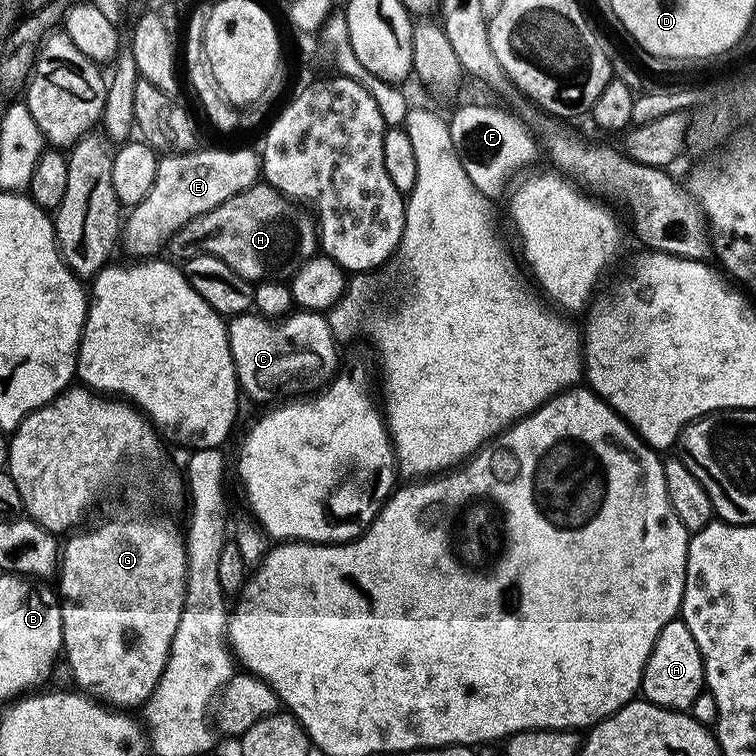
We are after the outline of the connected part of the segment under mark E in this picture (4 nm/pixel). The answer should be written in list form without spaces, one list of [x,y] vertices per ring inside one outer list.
[[[203,148],[160,156],[158,174],[150,194],[127,213],[122,224],[122,248],[132,258],[152,258],[165,247],[171,236],[186,222],[214,210],[226,198],[234,198],[242,190],[261,179],[260,158],[248,148]]]

